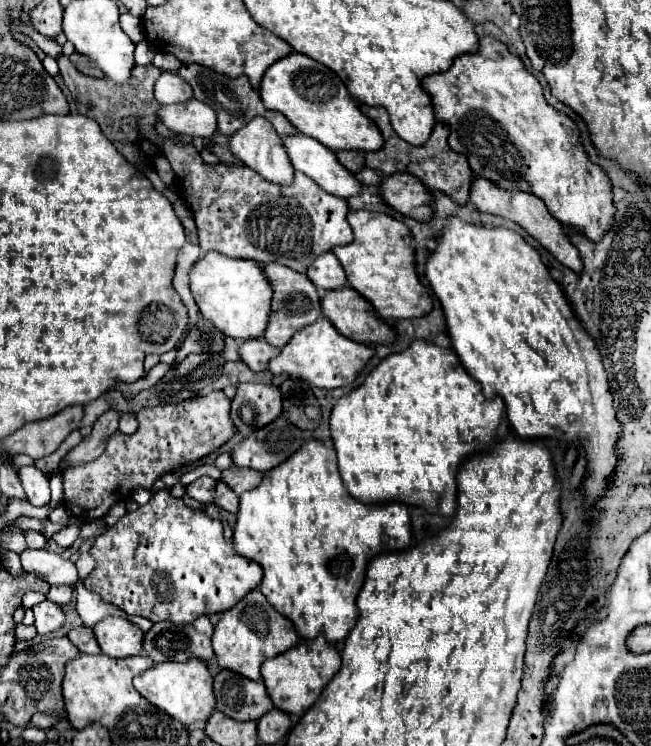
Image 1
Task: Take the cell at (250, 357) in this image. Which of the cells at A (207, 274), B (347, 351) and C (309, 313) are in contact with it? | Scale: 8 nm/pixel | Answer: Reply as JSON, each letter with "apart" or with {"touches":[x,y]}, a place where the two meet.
{"A":{"touches":[251,338]},"B":{"touches":[272,359]},"C":{"touches":[270,343]}}

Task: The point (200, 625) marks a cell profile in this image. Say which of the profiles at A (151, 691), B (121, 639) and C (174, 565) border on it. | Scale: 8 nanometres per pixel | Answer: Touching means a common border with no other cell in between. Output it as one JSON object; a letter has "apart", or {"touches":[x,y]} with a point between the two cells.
{"A":{"touches":[181,661]},"B":{"touches":[141,643]},"C":{"touches":[182,623]}}

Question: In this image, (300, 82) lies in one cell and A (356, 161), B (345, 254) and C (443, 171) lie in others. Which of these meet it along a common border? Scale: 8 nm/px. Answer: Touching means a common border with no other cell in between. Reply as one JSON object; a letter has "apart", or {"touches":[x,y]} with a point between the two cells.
{"A":{"touches":[350,149]},"B":"apart","C":{"touches":[375,125]}}

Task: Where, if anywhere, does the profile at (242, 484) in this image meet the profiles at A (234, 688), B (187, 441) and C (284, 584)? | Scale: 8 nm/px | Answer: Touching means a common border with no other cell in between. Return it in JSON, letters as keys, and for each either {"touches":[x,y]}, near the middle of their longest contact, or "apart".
{"A":"apart","B":"apart","C":{"touches":[253,487]}}

